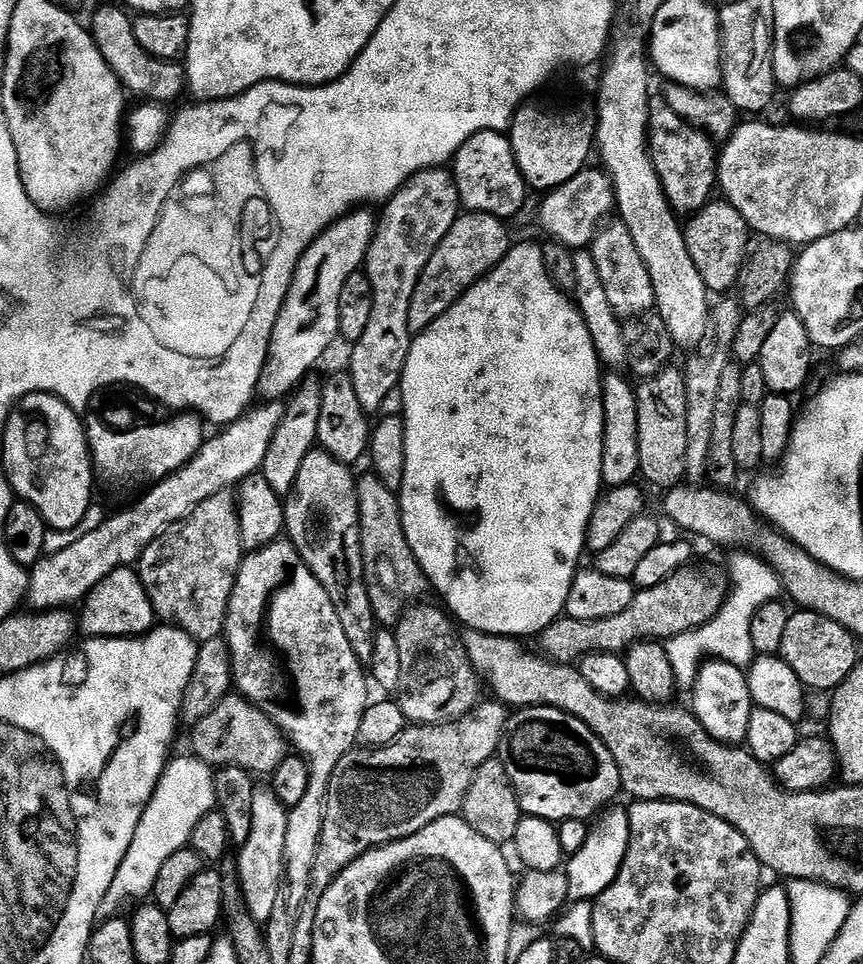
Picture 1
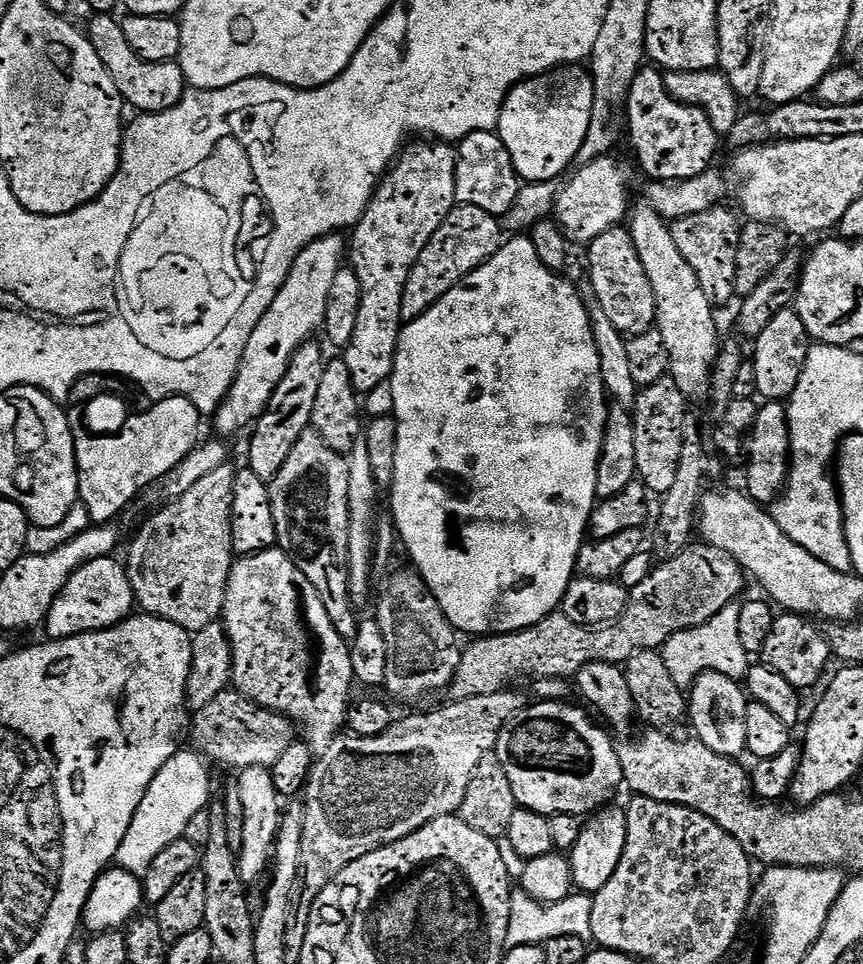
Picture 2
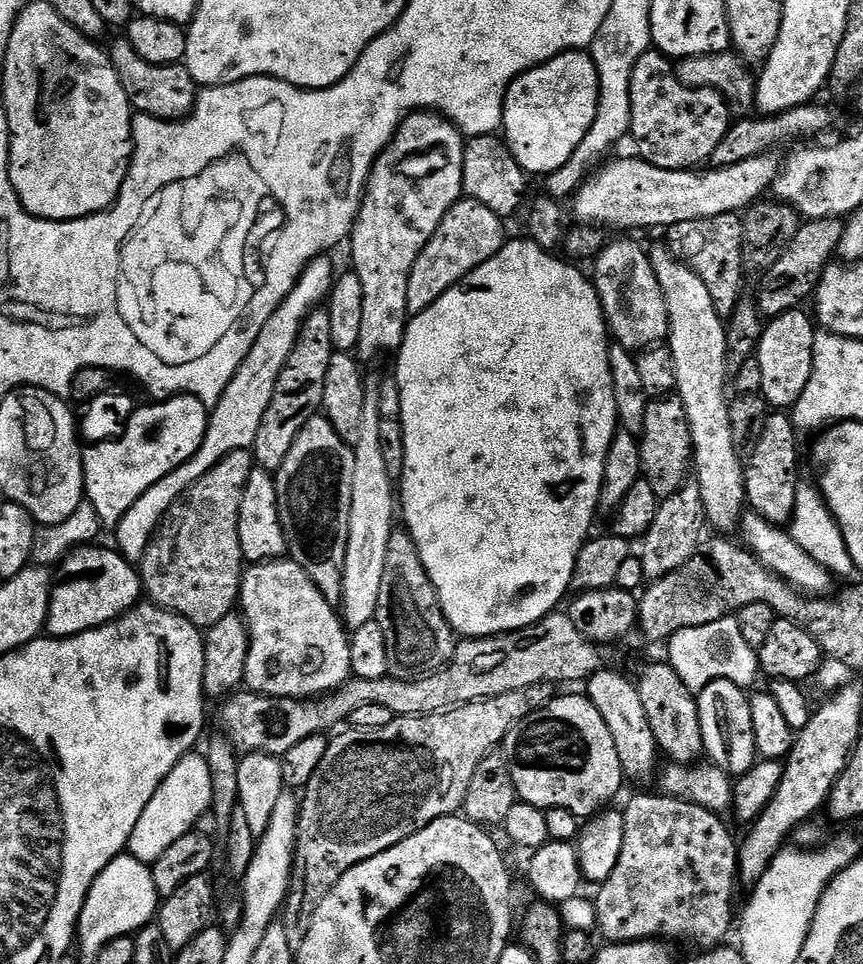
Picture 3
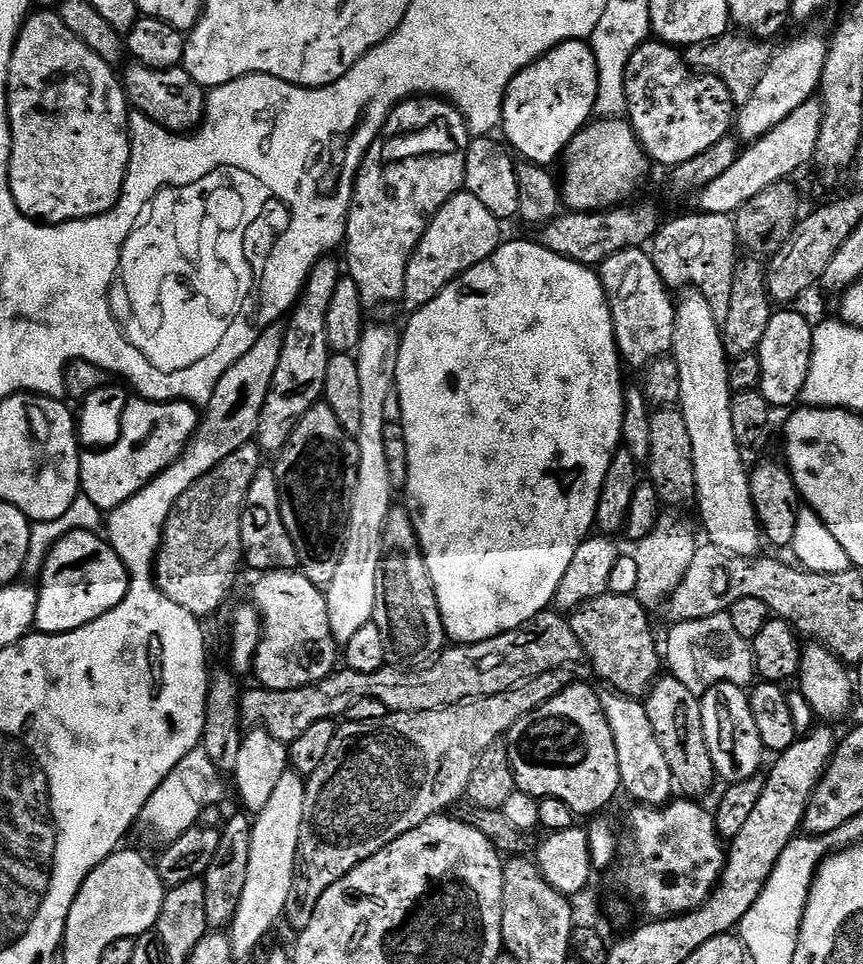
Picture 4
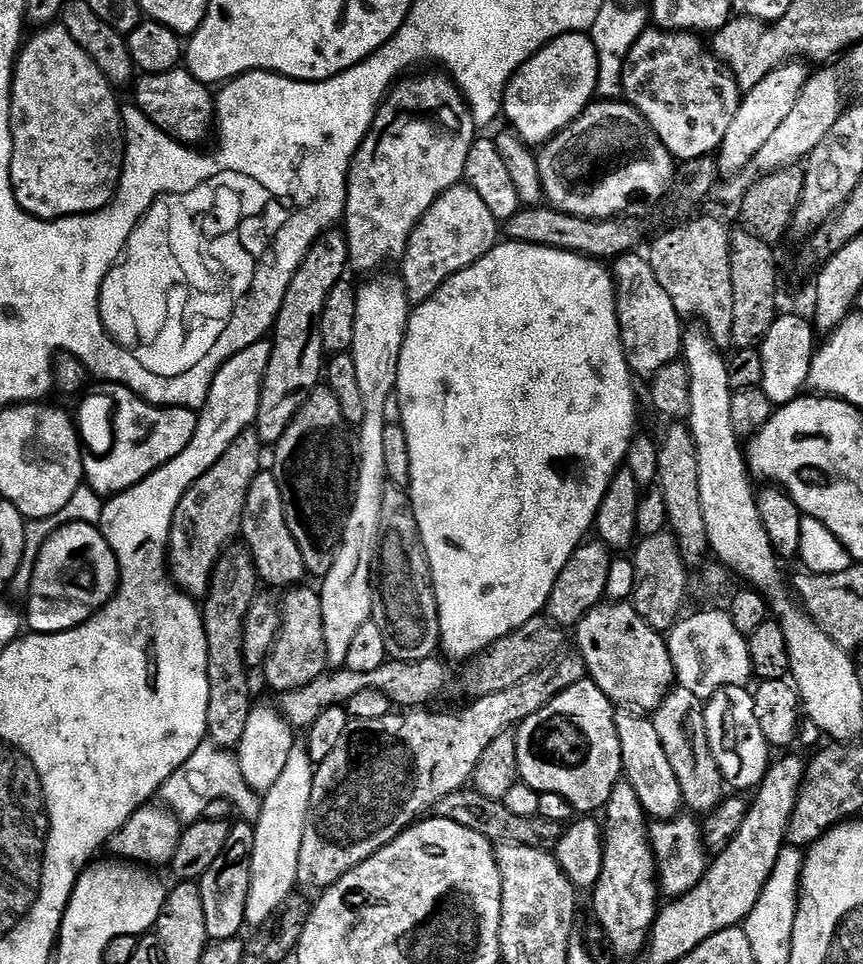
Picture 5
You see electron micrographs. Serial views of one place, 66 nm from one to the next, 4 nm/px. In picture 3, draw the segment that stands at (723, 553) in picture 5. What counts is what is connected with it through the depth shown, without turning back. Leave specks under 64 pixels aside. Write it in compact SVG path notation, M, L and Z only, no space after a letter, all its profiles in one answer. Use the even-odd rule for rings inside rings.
M667 247L665 248L651 250L650 261L652 263L652 272L656 275L656 282L660 287L661 294L664 295L664 302L668 311L666 347L672 354L674 392L682 402L682 406L688 415L688 425L692 431L694 464L695 467L696 464L700 467L696 472L697 481L695 480L695 483L700 489L700 501L704 503L704 514L707 523L711 527L713 524L716 528L722 528L726 531L723 533L728 534L728 531L735 524L737 527L741 523L746 501L744 498L744 469L741 457L740 460L736 457L737 441L732 435L730 416L728 414L730 396L724 393L724 371L729 371L730 368L726 324L721 313L716 311L716 301L712 299L712 292L708 289L704 280L696 275L688 267L687 263L681 262Z

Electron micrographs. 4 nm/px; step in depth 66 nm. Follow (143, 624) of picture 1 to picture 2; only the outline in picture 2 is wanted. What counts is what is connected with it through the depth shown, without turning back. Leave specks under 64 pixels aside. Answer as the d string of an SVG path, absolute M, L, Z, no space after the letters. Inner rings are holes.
M102 557L83 564L79 570L68 577L67 586L58 594L58 598L52 603L52 608L46 617L46 629L48 636L54 640L65 640L68 636L81 636L87 632L100 632L103 628L113 628L115 624L133 615L137 607L136 594L132 589L132 582L128 577L128 569L116 558Z

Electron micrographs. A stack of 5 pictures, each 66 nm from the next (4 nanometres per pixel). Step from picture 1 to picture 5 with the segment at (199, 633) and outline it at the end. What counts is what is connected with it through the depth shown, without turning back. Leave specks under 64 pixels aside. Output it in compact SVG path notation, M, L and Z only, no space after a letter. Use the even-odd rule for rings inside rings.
M255 429L243 432L230 444L226 454L190 488L178 506L168 543L168 567L177 588L184 589L193 598L208 595L216 564L241 535L249 488L262 470L262 451L264 445ZM216 504L220 504L220 508L232 508L232 512L220 516Z

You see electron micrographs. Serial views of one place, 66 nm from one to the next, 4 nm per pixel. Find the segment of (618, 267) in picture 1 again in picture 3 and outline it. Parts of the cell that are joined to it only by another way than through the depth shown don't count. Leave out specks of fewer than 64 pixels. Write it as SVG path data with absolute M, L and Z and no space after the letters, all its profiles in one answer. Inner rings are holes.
M616 240L605 243L600 255L595 257L596 269L590 272L591 279L596 285L596 296L604 311L604 319L613 341L616 340L621 349L629 354L639 354L646 348L659 345L668 334L668 311L664 302L664 295L656 282L656 275L652 272L649 255L643 252L632 240Z

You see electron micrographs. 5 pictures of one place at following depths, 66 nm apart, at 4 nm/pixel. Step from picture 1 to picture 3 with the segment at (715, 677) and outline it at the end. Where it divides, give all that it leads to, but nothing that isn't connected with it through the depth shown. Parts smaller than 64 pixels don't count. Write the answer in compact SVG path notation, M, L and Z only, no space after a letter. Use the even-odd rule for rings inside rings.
M715 680L698 693L696 702L696 709L700 711L700 729L707 759L736 778L743 772L749 772L758 759L748 701L745 689L729 680Z

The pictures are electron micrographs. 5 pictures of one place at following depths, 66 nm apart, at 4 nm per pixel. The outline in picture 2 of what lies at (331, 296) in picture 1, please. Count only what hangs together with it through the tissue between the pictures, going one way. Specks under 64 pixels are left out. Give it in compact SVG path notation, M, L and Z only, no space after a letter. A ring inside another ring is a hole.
M333 234L315 240L298 254L280 293L268 307L268 313L258 322L254 334L244 351L244 358L236 375L236 381L228 391L228 396L216 411L214 423L224 436L232 436L244 427L255 425L274 394L278 382L286 374L296 349L309 343L315 332L323 329L328 318L328 303L334 286L334 278L340 273L342 261L346 256L346 240L343 235Z

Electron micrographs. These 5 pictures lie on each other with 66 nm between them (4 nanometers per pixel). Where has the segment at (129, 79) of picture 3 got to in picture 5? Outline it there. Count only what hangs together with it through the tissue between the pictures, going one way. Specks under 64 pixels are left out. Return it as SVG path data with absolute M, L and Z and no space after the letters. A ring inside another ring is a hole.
M183 67L175 68L162 74L153 76L144 74L135 81L136 97L134 103L137 108L141 108L168 136L173 136L181 144L189 146L200 146L208 135L213 135L214 125L216 124L216 102L209 85L198 82Z

